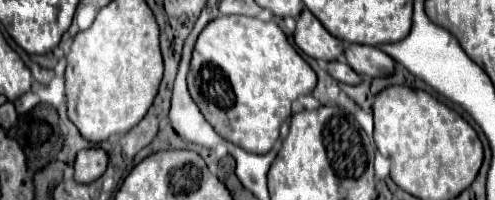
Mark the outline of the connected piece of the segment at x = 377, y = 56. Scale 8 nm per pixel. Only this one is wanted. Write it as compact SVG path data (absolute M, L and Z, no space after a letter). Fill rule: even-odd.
M349 45L345 49L345 59L351 65L351 69L359 75L367 77L379 77L393 73L395 61L387 57L379 47L365 47L365 45Z

